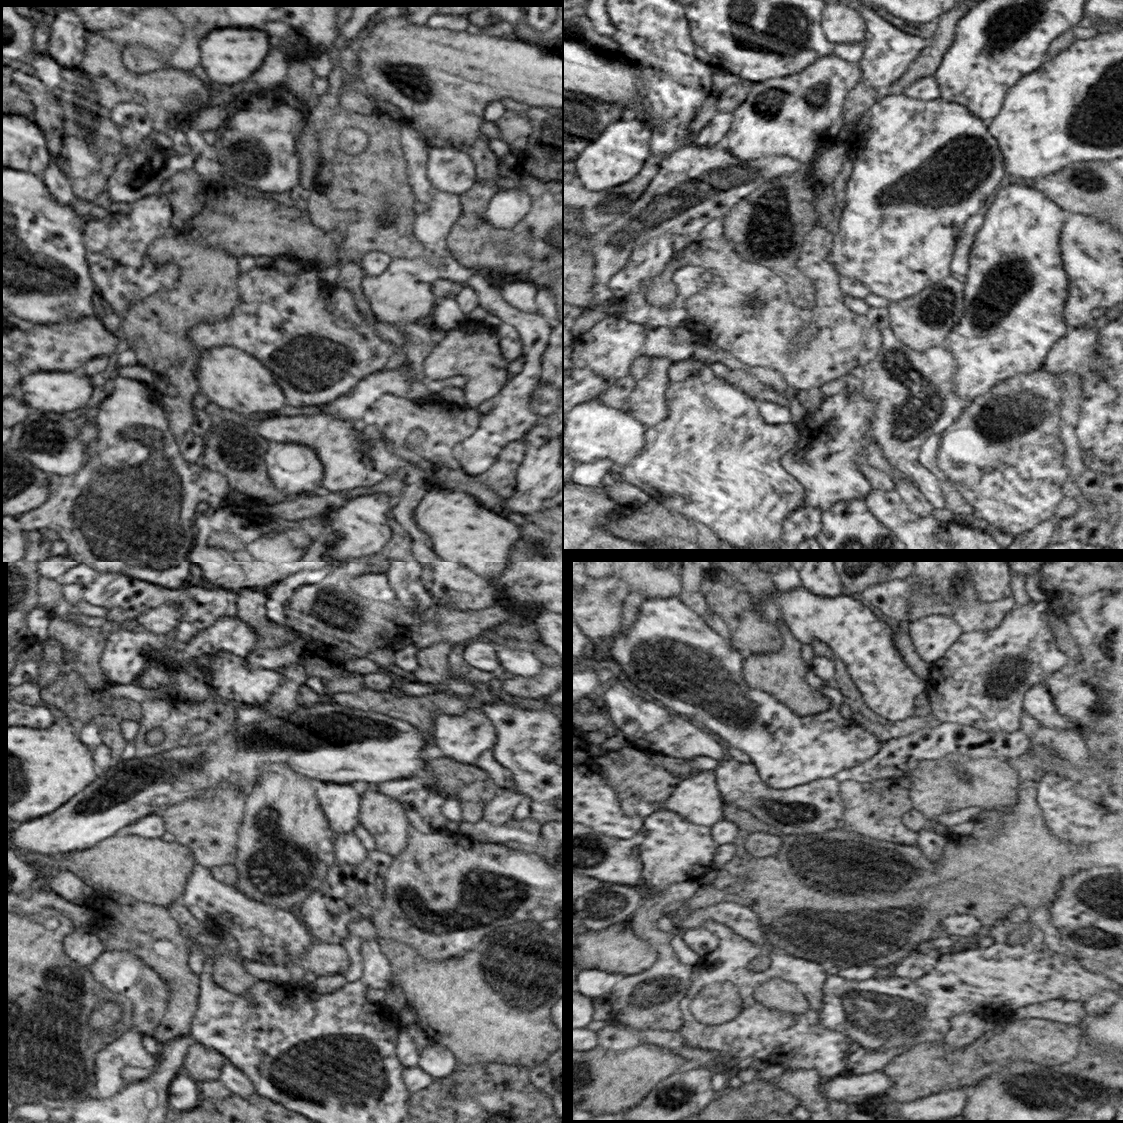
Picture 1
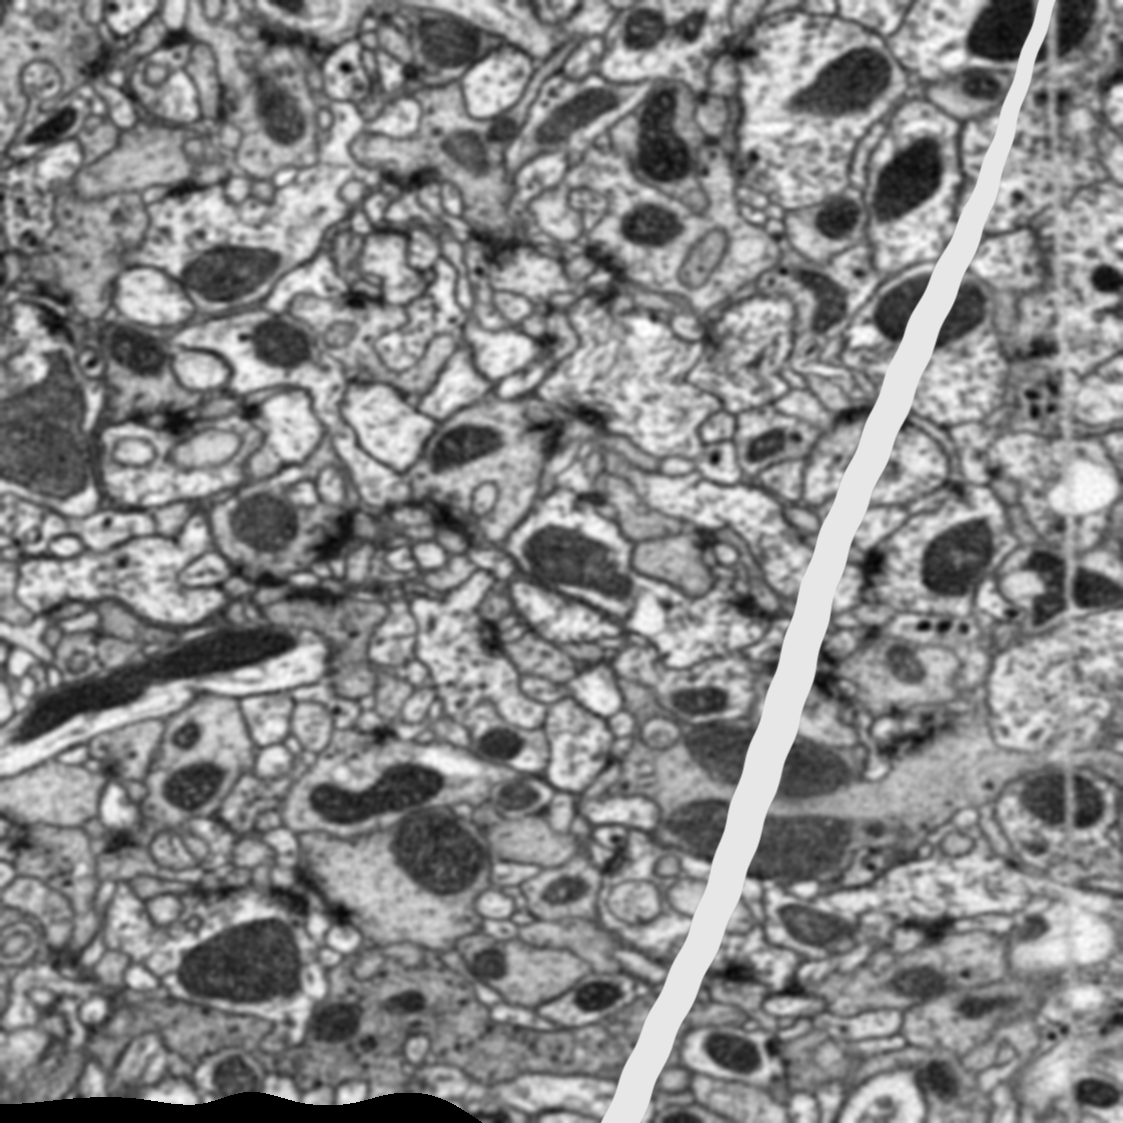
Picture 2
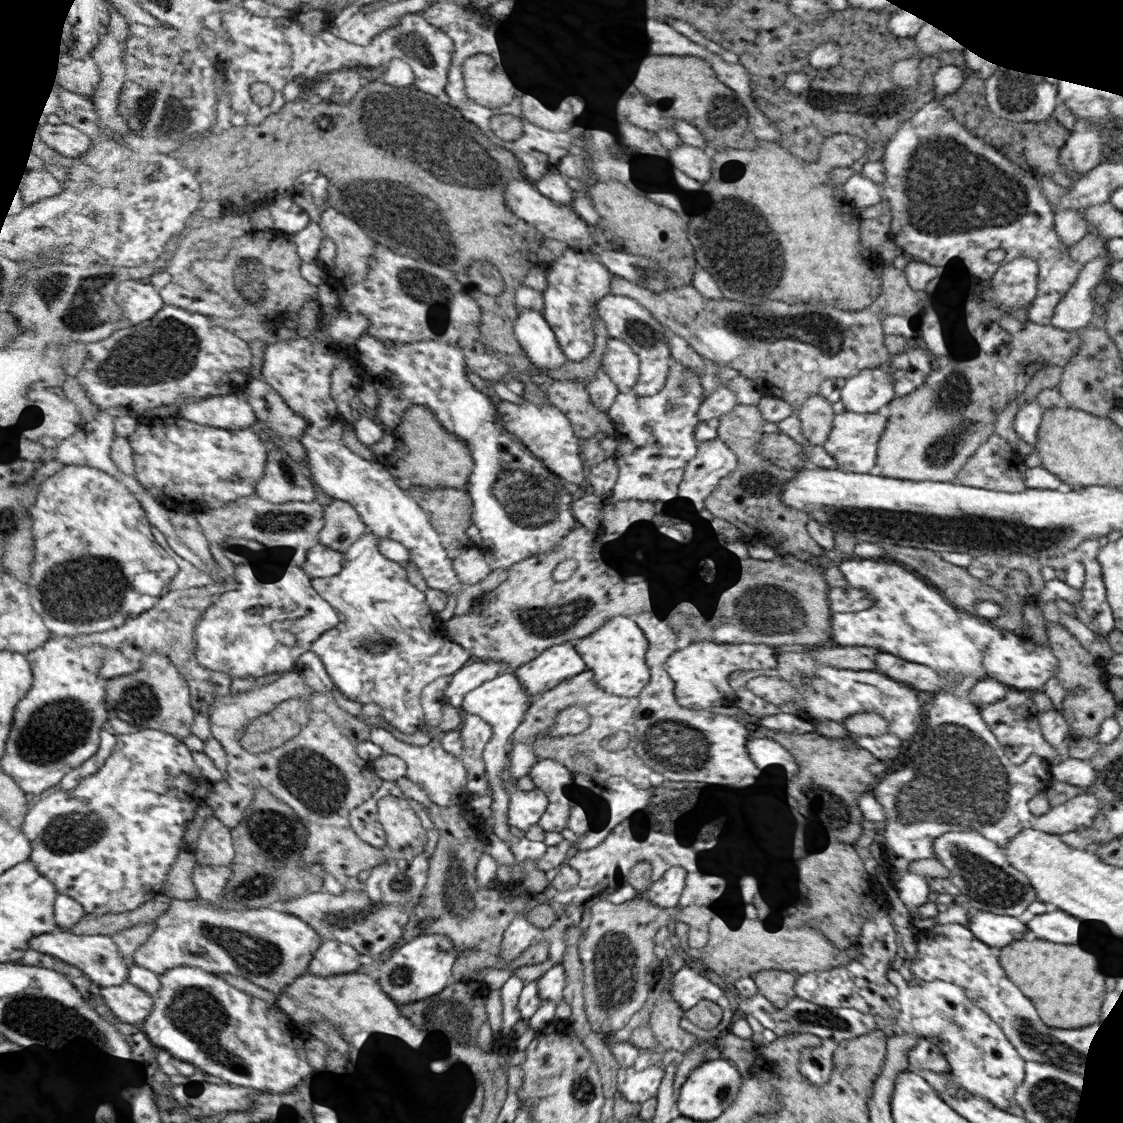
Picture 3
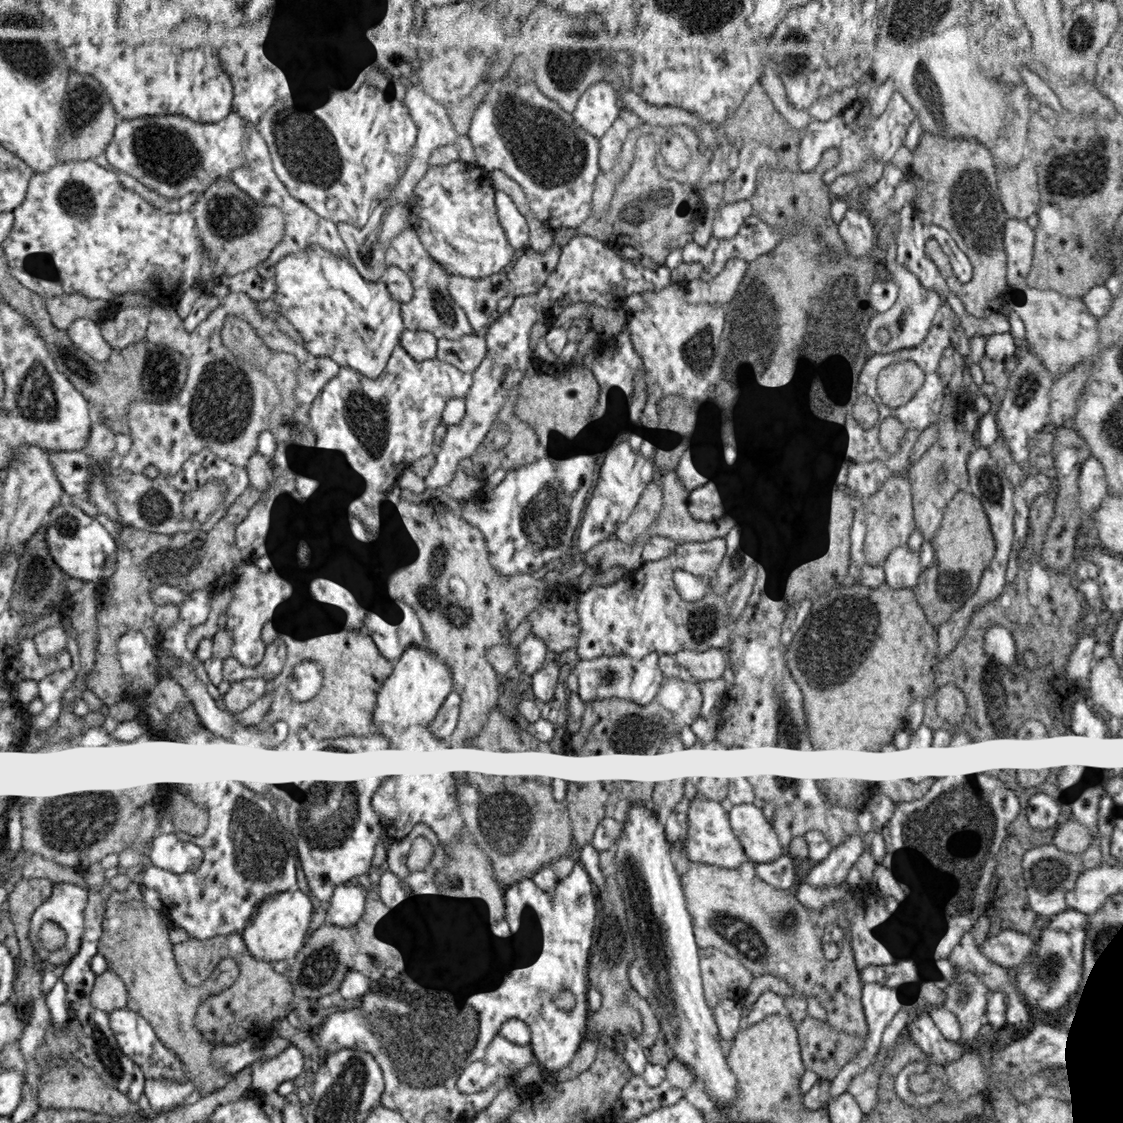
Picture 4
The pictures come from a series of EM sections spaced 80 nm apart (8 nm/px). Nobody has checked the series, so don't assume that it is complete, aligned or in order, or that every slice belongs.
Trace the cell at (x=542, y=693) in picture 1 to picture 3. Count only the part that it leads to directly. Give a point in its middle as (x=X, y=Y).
(x=622, y=516)

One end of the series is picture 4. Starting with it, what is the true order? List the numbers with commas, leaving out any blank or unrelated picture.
4, 3, 2, 1

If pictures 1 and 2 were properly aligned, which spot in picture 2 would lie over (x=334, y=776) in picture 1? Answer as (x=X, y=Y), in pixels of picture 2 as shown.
(x=260, y=688)

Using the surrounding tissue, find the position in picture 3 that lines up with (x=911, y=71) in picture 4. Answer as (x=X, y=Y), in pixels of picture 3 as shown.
(x=207, y=1)

